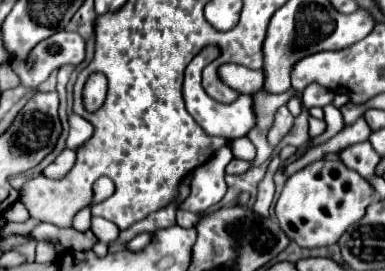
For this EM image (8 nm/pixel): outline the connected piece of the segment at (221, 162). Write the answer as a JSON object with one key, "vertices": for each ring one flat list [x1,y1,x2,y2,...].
{"vertices":[[221,148,194,171,188,199,178,207,190,213,204,213,226,195,225,168,234,158,230,148]]}

